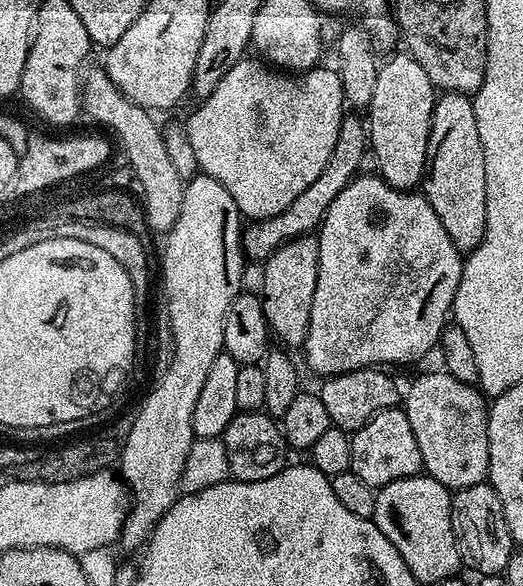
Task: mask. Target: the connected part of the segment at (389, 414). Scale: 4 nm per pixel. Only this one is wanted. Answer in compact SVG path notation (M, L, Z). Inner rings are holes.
M402 408L378 412L378 416L355 430L351 439L352 471L374 488L409 478L424 470L422 452L418 452L418 440L414 440L414 428L410 428L408 413Z

